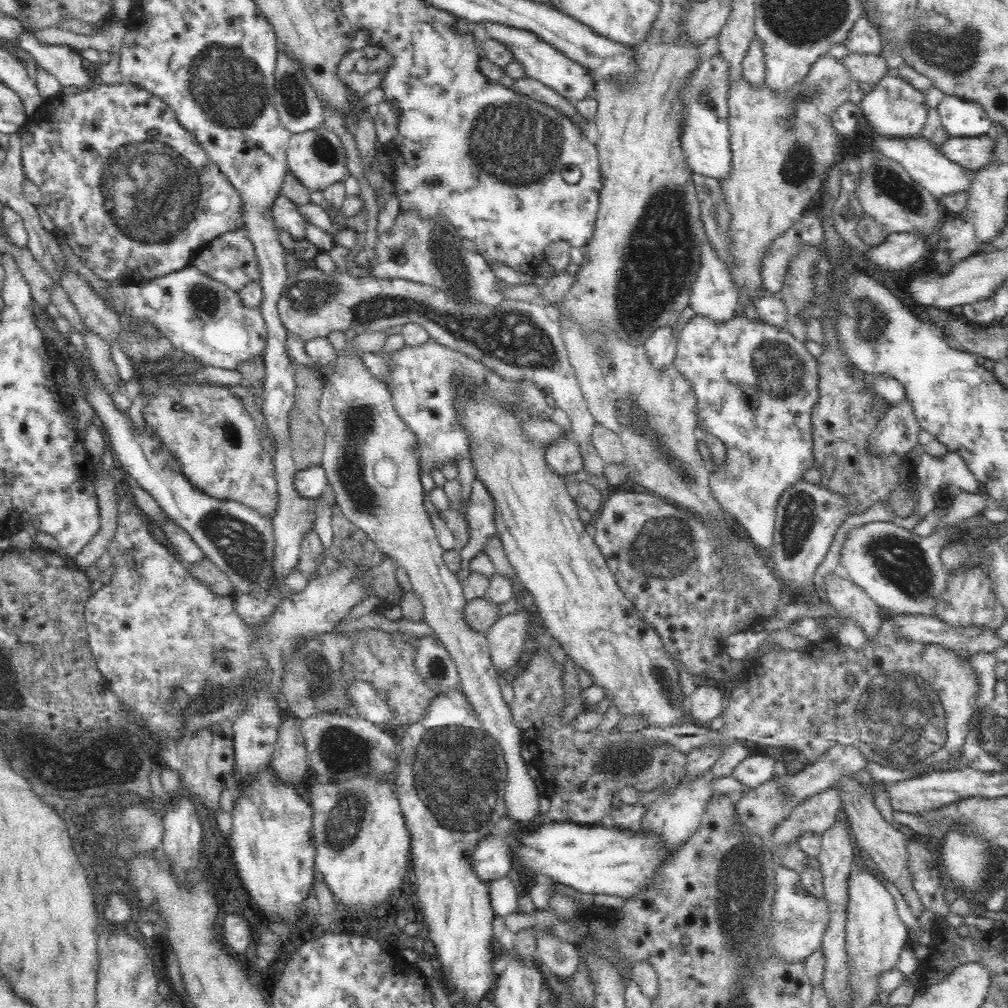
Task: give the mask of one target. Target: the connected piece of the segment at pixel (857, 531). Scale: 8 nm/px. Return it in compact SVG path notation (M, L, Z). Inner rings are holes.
M869 522L846 533L846 540L840 546L839 564L846 568L846 574L856 586L893 614L932 615L934 597L944 598L945 572L941 554L951 534L938 532L918 538L893 522Z

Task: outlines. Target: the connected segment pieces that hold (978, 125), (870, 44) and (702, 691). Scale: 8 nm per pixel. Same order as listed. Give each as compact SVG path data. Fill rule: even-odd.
M946 95L938 105L943 127L951 138L974 138L993 134L995 121L980 103Z
M860 16L854 23L842 43L848 52L866 54L866 56L872 56L872 54L878 56L883 48L879 30L864 16Z
M710 681L698 683L696 690L690 695L687 702L690 718L706 729L718 716L723 715L722 689Z

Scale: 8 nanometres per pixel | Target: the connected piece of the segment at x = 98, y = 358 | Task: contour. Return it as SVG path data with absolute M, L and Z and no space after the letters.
M90 332L85 339L90 353L88 357L90 371L108 395L118 394L124 388L124 384L122 384L122 376L114 363L110 346Z

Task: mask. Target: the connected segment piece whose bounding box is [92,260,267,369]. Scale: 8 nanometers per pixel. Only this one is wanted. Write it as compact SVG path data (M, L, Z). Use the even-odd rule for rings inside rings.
M192 260L184 268L172 272L162 280L154 280L150 284L130 284L127 281L116 281L101 287L92 287L98 296L102 296L118 317L128 318L128 322L142 326L152 326L159 337L168 340L172 350L186 353L187 358L198 361L204 367L236 369L237 365L252 359L254 355L265 352L267 329L263 315L259 310L246 309L239 302L237 292L232 292L225 284L200 271Z

